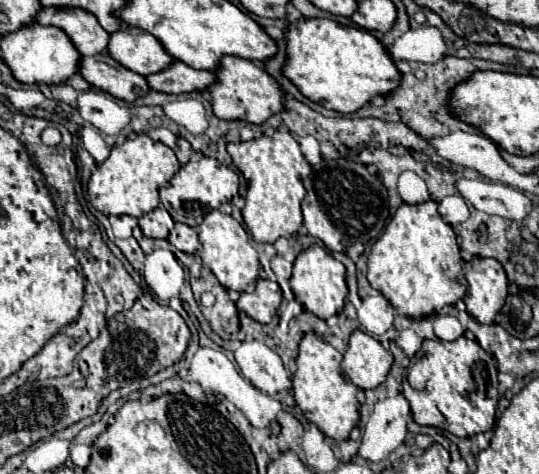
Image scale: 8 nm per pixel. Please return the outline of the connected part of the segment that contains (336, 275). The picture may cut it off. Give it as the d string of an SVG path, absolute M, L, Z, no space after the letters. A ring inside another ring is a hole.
M310 245L294 261L290 287L306 311L314 313L320 319L328 319L342 311L344 299L348 297L348 287L346 287L344 275L346 275L346 269L340 261L336 261L326 249L322 249L318 245Z

